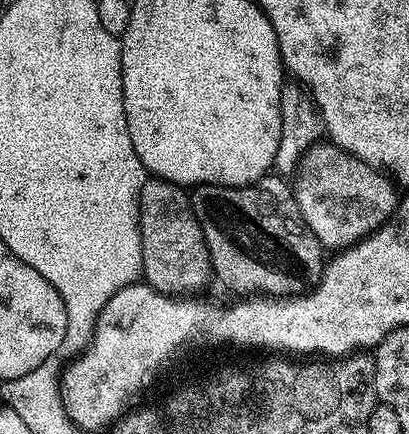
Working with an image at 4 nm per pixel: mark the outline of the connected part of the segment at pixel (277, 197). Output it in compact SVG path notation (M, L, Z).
M268 174L255 184L243 188L226 188L216 184L196 184L190 189L191 210L205 234L211 255L214 279L227 288L248 288L251 294L285 297L306 293L319 283L325 263L323 243L309 230L299 214L292 185L287 185L282 175Z

